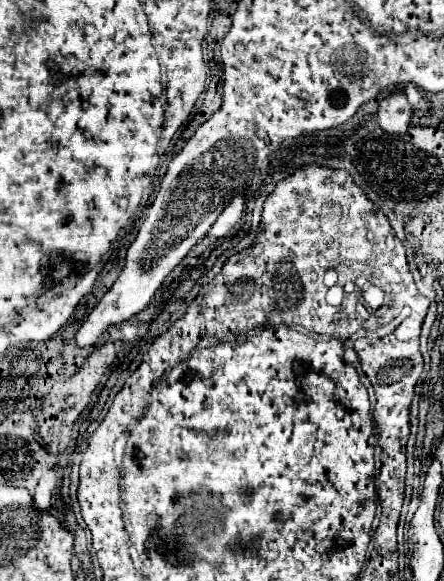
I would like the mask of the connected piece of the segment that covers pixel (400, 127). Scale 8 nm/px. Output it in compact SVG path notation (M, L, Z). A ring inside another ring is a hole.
M389 95L379 101L379 127L391 135L405 135L411 123L411 107L405 95Z

